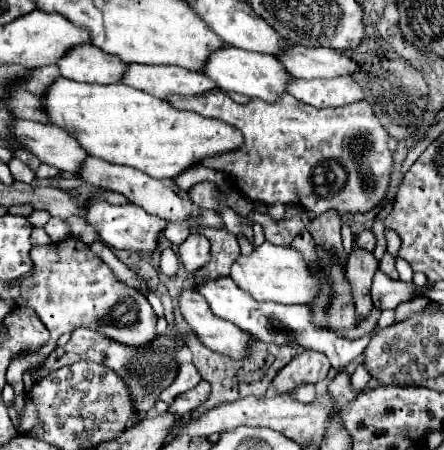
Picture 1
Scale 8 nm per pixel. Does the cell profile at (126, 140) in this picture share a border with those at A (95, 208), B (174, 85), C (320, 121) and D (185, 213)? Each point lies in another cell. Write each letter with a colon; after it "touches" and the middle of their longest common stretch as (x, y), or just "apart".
A: apart
B: touches (142, 90)
C: touches (214, 119)
D: touches (129, 165)

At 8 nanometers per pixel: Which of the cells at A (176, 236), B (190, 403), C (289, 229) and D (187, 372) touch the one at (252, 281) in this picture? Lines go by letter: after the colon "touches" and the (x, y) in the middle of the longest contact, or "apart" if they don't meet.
A: apart
B: apart
C: touches (276, 244)
D: apart

